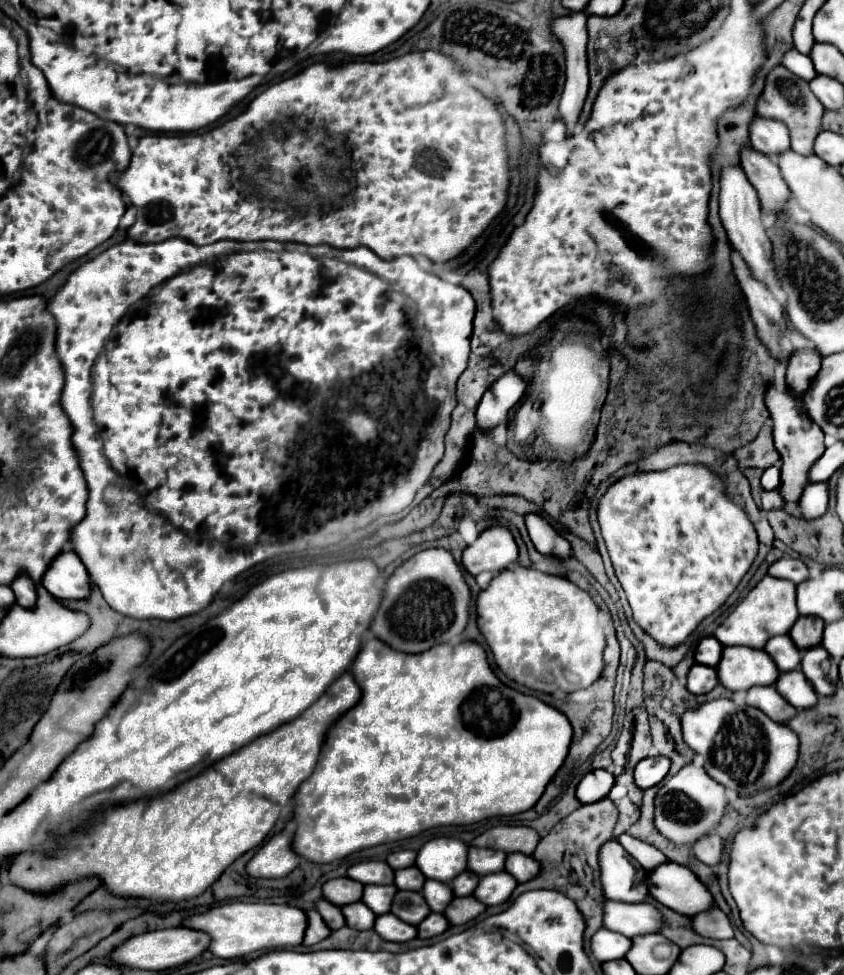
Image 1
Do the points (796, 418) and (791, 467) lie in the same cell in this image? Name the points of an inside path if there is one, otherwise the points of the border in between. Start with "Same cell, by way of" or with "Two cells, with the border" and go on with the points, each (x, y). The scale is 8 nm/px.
Same cell, by way of (782, 427), (785, 438), (794, 452)

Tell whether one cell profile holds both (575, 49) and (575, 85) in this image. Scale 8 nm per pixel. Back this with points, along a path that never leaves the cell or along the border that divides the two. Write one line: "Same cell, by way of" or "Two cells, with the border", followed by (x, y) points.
Same cell, by way of (572, 67)

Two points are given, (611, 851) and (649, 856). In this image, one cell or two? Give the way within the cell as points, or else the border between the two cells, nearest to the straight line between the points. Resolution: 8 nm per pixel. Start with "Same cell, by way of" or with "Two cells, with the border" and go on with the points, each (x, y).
Two cells, with the border (617, 839), (630, 853), (630, 856), (633, 856), (635, 861), (638, 861), (640, 866), (648, 873)

